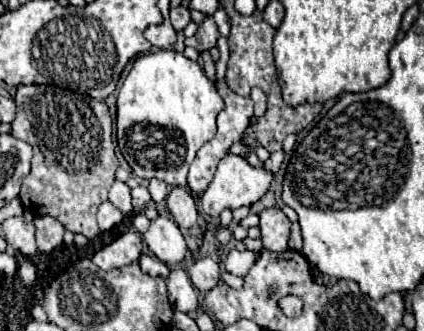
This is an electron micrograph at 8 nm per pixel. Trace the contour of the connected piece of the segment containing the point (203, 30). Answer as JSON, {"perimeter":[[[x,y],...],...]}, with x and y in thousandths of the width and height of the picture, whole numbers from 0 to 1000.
{"perimeter":[[[488,48],[488,54],[469,73],[465,103],[448,115],[439,115],[434,130],[439,139],[455,142],[469,151],[469,157],[479,157],[479,151],[493,151],[498,139],[507,139],[512,115],[517,115],[512,73],[507,73],[502,48]]]}

